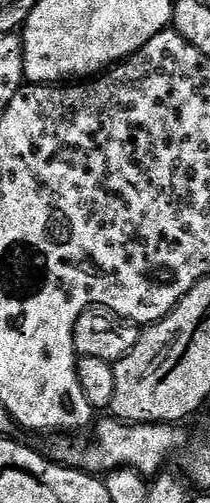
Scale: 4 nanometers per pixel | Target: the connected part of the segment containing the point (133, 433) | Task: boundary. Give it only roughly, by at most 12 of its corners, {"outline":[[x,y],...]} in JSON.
{"outline":[[98,421],[97,442],[53,436],[53,462],[156,476],[181,450],[176,425]]}

